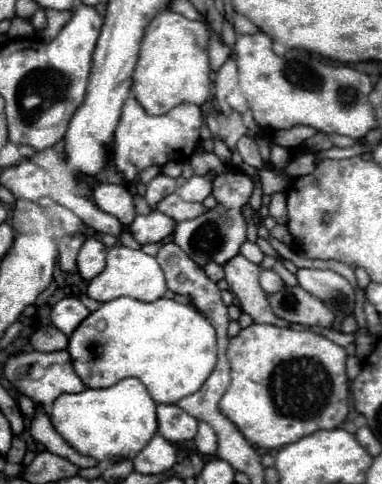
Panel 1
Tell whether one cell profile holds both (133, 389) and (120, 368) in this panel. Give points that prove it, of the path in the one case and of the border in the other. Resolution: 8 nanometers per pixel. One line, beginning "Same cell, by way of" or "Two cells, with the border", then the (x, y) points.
Two cells, with the border (87, 387), (93, 389), (109, 388), (124, 378), (134, 377), (142, 381), (142, 384), (146, 386), (150, 396), (152, 396), (157, 404)

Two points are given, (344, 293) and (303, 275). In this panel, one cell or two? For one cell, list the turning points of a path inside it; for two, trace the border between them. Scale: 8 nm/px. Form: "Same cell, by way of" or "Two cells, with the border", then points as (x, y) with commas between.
Same cell, by way of (326, 291)

